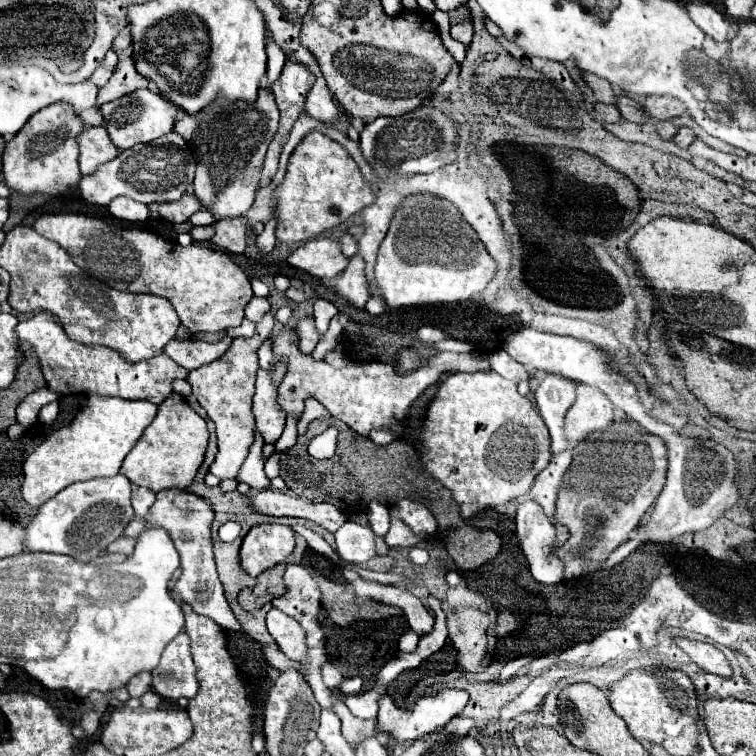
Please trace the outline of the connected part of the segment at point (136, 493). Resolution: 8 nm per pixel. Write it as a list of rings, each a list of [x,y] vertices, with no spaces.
[[[133,488],[133,498],[131,498],[131,502],[133,502],[135,514],[137,514],[139,518],[147,516],[153,500],[155,500],[155,492],[151,492],[151,490],[147,490],[147,488]]]

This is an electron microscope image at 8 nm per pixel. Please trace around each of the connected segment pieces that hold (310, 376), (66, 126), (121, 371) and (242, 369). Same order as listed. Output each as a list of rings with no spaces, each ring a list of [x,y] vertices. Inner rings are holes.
[[[283,328],[279,336],[271,338],[271,350],[273,358],[277,362],[287,362],[287,372],[279,384],[279,408],[291,416],[301,420],[301,414],[305,410],[305,400],[315,398],[319,400],[335,418],[343,420],[351,430],[355,430],[359,436],[367,436],[373,428],[389,428],[397,434],[403,434],[405,430],[405,416],[409,406],[417,400],[417,396],[439,380],[443,372],[489,372],[491,364],[489,358],[477,352],[469,354],[455,354],[455,352],[441,352],[435,358],[429,360],[429,364],[419,366],[411,372],[399,372],[393,364],[383,362],[361,362],[361,364],[349,364],[345,368],[333,368],[327,362],[313,360],[313,356],[303,354],[299,348],[299,336],[297,330]]]
[[[55,102],[33,114],[29,122],[15,134],[11,142],[7,142],[3,152],[3,176],[5,184],[21,194],[63,194],[71,186],[79,184],[81,172],[77,164],[79,146],[77,136],[85,130],[83,120],[67,102]]]
[[[37,312],[31,320],[19,322],[17,334],[21,342],[27,340],[35,346],[47,386],[53,388],[57,394],[99,392],[103,396],[119,396],[125,400],[149,400],[153,404],[161,404],[173,392],[171,382],[175,378],[187,376],[187,372],[165,354],[131,364],[119,352],[109,350],[105,346],[85,346],[73,342],[67,338],[59,322],[55,322],[55,318],[47,312]]]
[[[265,314],[251,338],[235,338],[221,358],[197,370],[191,370],[187,376],[187,382],[193,388],[193,396],[207,410],[209,418],[215,422],[217,428],[219,452],[209,472],[219,478],[237,478],[237,472],[249,454],[249,446],[255,440],[251,398],[255,392],[256,375],[259,370],[257,350],[271,336],[273,322],[273,314]]]

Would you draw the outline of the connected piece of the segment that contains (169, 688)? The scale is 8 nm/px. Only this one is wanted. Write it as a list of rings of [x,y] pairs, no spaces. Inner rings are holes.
[[[179,632],[163,652],[159,666],[153,674],[153,690],[169,700],[193,698],[197,694],[195,666],[189,652],[189,636]]]

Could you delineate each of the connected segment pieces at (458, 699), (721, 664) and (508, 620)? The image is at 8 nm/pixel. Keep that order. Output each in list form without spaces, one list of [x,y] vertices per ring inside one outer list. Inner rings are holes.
[[[451,688],[451,690],[439,690],[437,694],[431,694],[431,696],[421,696],[417,698],[417,702],[413,704],[413,708],[405,710],[405,708],[399,708],[396,706],[392,698],[386,694],[385,698],[381,700],[381,706],[379,706],[379,714],[377,714],[377,724],[375,728],[379,732],[385,732],[389,734],[391,738],[395,738],[397,742],[407,742],[407,740],[419,740],[419,738],[427,738],[429,734],[441,734],[447,724],[461,714],[461,710],[465,708],[465,704],[469,702],[469,694],[465,690],[457,690],[457,688]]]
[[[677,638],[679,648],[683,648],[689,658],[701,666],[703,670],[711,672],[711,674],[719,674],[719,676],[731,676],[731,666],[727,662],[727,658],[723,656],[721,650],[717,650],[713,644],[707,642],[697,642],[697,640],[687,640],[687,638]]]
[[[501,612],[501,614],[499,614],[499,618],[497,618],[497,624],[495,624],[493,632],[497,634],[497,637],[505,636],[505,634],[513,632],[517,626],[519,626],[519,622],[515,620],[515,616],[513,616],[513,614],[509,614],[509,612]]]

